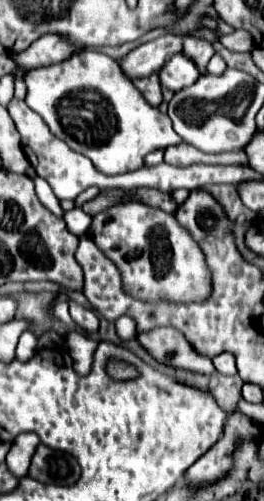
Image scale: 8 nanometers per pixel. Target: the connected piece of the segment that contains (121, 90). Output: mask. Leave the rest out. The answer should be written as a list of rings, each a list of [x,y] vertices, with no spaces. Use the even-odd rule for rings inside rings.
[[[83,49],[79,51],[79,55],[67,59],[67,63],[29,69],[25,71],[23,79],[27,85],[25,103],[43,117],[53,135],[63,139],[73,151],[91,157],[95,169],[103,175],[137,171],[143,167],[143,157],[147,153],[183,143],[183,139],[173,131],[169,115],[161,113],[157,107],[151,107],[145,97],[135,89],[135,85],[125,77],[119,63],[105,53],[99,53],[95,49]]]

